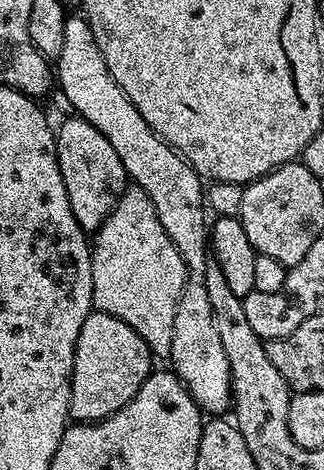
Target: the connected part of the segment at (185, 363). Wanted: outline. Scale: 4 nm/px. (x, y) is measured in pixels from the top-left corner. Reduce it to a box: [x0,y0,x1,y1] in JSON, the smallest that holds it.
[55,16,233,416]

